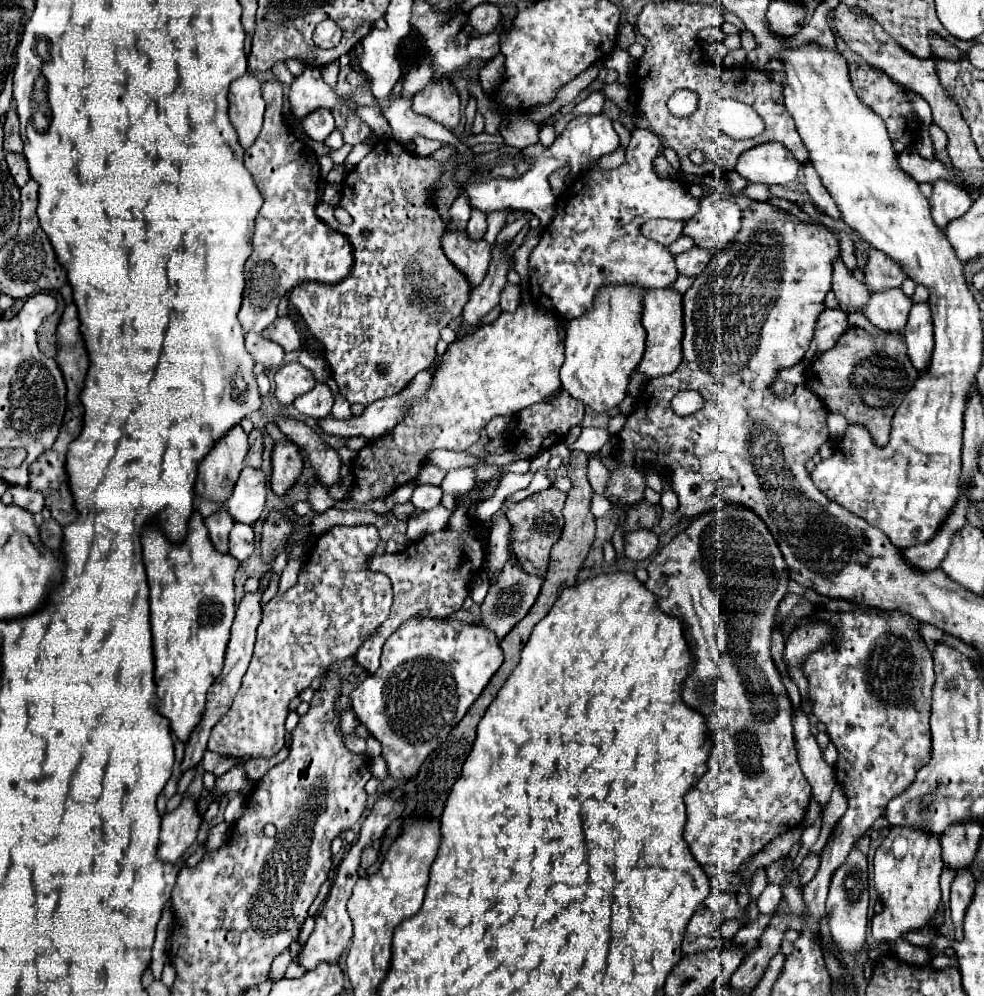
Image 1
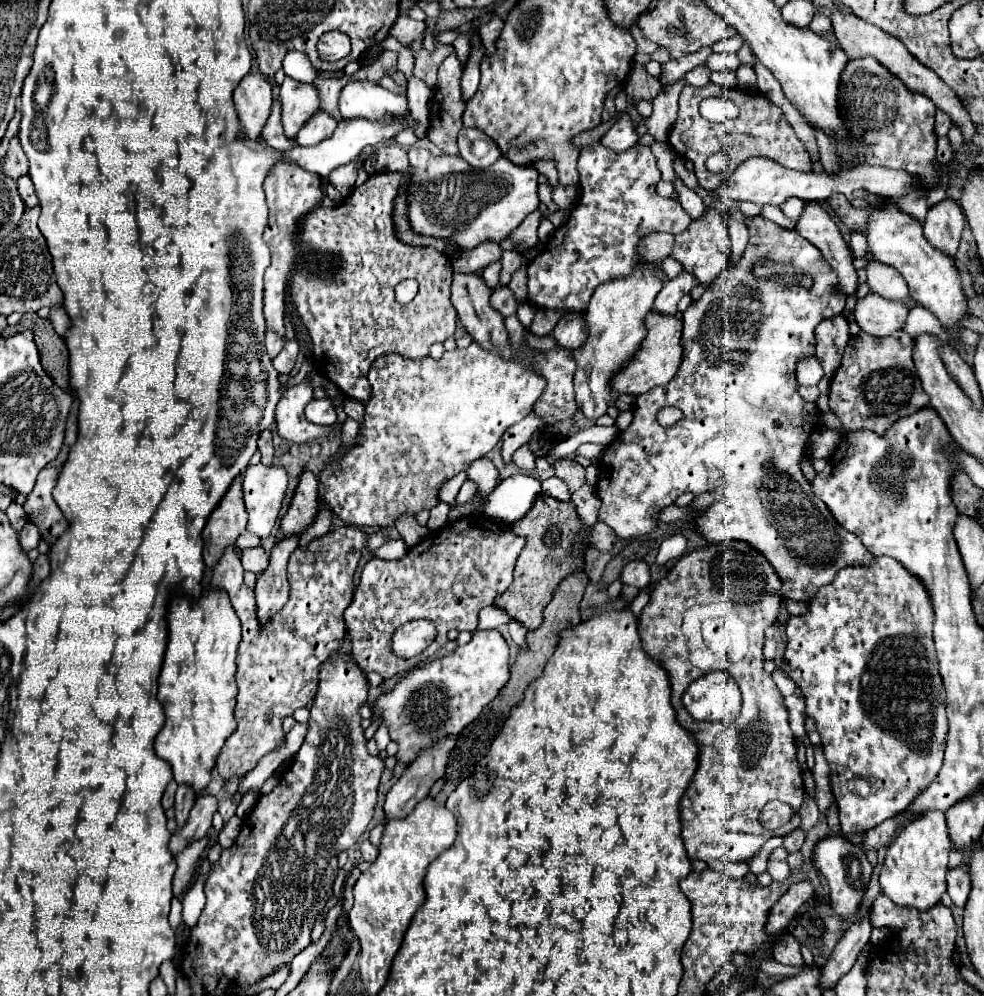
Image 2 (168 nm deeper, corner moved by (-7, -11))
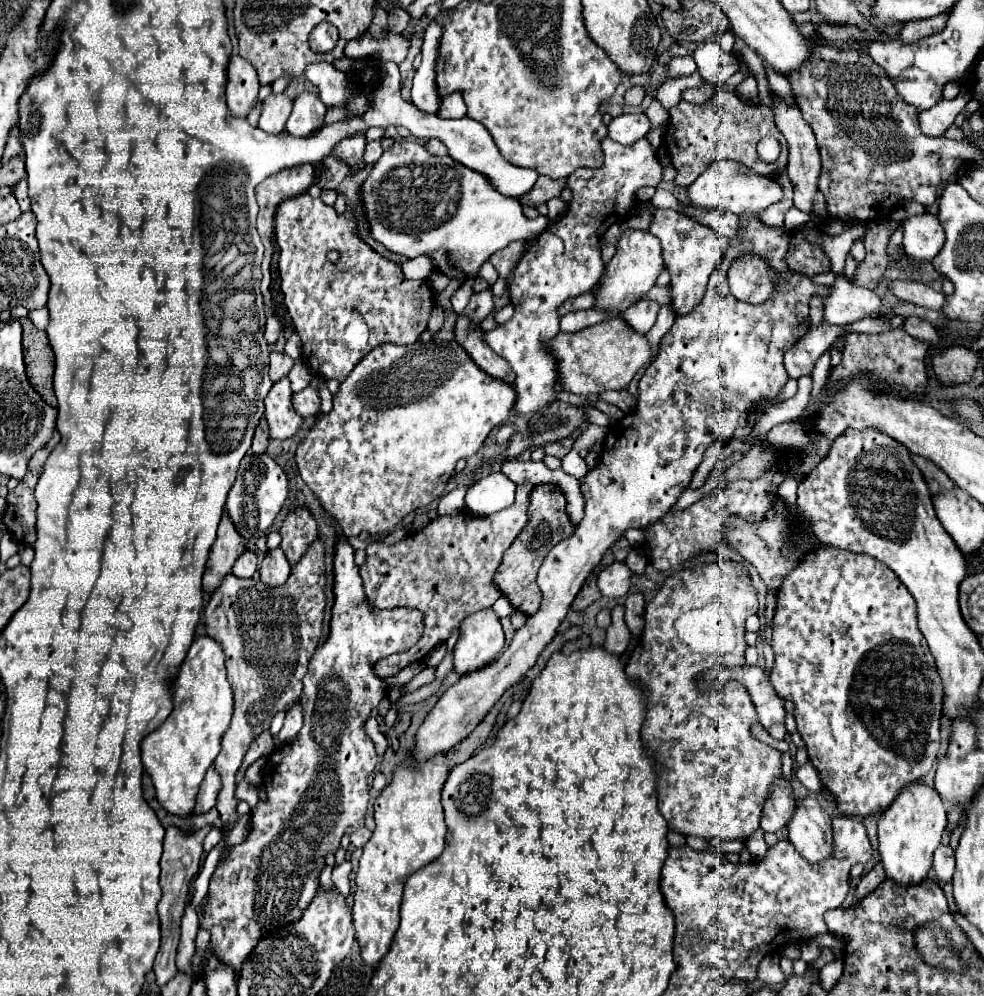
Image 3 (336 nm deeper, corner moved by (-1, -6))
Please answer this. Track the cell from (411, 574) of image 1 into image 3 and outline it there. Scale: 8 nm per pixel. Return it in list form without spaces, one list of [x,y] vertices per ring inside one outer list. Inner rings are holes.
[[[518,485],[518,495],[516,503],[510,509],[498,511],[496,515],[488,517],[478,517],[478,515],[468,515],[468,511],[452,515],[452,517],[436,517],[430,521],[422,531],[416,531],[408,537],[404,537],[396,545],[380,545],[378,541],[370,543],[366,547],[366,561],[360,565],[360,577],[364,583],[364,593],[368,603],[374,609],[390,609],[390,607],[412,607],[424,613],[424,635],[416,647],[412,647],[406,653],[400,655],[390,655],[380,659],[374,665],[374,673],[378,677],[390,677],[402,671],[406,665],[414,661],[424,661],[426,655],[440,643],[444,643],[450,637],[450,631],[460,627],[460,623],[482,609],[488,609],[498,597],[500,591],[496,591],[494,585],[494,573],[500,567],[500,561],[506,553],[506,549],[514,543],[514,539],[520,535],[520,531],[526,527],[528,517],[526,517],[526,507],[528,507],[528,495],[530,495],[530,485]]]

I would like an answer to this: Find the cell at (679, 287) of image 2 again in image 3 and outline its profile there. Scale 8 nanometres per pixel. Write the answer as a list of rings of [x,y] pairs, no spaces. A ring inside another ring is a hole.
[[[640,299],[640,303],[636,303],[636,307],[630,307],[624,313],[624,319],[630,323],[632,329],[646,333],[652,329],[652,325],[656,323],[656,315],[660,311],[660,303],[658,301],[650,301],[650,299]]]

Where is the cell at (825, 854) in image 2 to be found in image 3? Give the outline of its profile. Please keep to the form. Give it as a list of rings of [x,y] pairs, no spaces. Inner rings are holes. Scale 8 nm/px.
[[[806,797],[796,803],[796,813],[788,823],[790,843],[808,863],[828,861],[834,849],[832,817],[814,797]]]

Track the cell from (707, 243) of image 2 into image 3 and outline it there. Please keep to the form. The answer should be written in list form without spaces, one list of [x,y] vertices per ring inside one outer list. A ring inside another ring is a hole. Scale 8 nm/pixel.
[[[658,209],[654,213],[654,221],[652,221],[648,231],[662,241],[664,265],[670,271],[672,305],[674,305],[678,315],[684,315],[700,303],[700,299],[706,291],[708,279],[710,279],[712,271],[718,267],[718,263],[726,251],[728,239],[718,235],[712,227],[700,225],[700,223],[680,215],[674,209]]]

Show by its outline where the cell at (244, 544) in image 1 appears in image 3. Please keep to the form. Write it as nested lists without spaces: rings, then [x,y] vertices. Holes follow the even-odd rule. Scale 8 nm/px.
[[[244,551],[244,555],[240,555],[238,561],[234,563],[232,573],[238,577],[252,577],[256,567],[258,567],[258,555],[254,551]]]

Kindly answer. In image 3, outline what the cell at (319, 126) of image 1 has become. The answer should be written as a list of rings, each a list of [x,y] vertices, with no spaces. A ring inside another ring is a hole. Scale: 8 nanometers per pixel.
[[[302,93],[294,99],[292,115],[286,123],[286,131],[294,137],[308,137],[324,125],[328,107],[314,93]]]

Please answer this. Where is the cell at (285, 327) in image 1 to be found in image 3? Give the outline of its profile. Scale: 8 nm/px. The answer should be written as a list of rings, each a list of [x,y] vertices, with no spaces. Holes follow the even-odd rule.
[[[270,353],[270,379],[278,381],[286,377],[292,365],[294,365],[294,359],[288,357],[286,353]]]

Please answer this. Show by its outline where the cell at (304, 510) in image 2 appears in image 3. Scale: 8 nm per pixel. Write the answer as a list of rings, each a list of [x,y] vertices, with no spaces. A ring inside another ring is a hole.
[[[300,505],[284,519],[280,535],[282,535],[280,549],[286,553],[290,563],[296,563],[296,559],[304,555],[304,547],[308,547],[308,543],[312,543],[312,539],[318,537],[316,517],[310,513],[306,505]]]

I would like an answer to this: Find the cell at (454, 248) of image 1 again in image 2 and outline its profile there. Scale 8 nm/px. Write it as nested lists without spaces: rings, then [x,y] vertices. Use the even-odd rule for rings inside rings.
[[[453,274],[450,299],[456,308],[456,314],[464,326],[464,330],[474,338],[476,344],[504,356],[504,360],[506,360],[506,358],[510,358],[510,346],[508,346],[508,332],[504,326],[504,318],[500,316],[500,312],[490,308],[488,298],[490,298],[490,290],[486,288],[482,276],[478,276],[478,274]]]

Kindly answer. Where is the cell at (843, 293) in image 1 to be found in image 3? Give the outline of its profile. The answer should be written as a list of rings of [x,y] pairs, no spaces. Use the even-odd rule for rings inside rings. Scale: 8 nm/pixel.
[[[778,101],[776,109],[774,109],[774,117],[776,117],[776,123],[778,123],[782,135],[788,139],[788,145],[790,145],[790,159],[788,159],[786,171],[794,185],[794,207],[806,215],[812,215],[814,195],[818,193],[818,177],[820,177],[820,169],[822,169],[814,131],[812,131],[812,127],[808,127],[808,123],[804,123],[800,109],[786,107],[782,101]]]

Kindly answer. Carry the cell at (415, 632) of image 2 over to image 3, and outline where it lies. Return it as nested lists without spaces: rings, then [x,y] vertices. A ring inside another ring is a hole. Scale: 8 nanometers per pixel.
[[[340,541],[336,545],[336,557],[334,557],[334,609],[332,609],[332,621],[330,621],[330,637],[326,639],[324,645],[320,645],[316,649],[316,655],[310,659],[310,665],[308,665],[308,673],[304,677],[304,691],[300,695],[300,705],[304,709],[304,725],[298,733],[298,737],[290,743],[290,745],[284,745],[280,749],[276,749],[270,759],[266,761],[266,767],[264,767],[264,787],[266,787],[266,799],[264,801],[258,801],[256,807],[252,807],[250,815],[252,815],[252,827],[250,827],[250,833],[246,837],[244,843],[240,845],[234,845],[230,847],[228,855],[224,855],[224,859],[218,861],[216,865],[216,871],[210,879],[210,889],[206,893],[206,903],[202,905],[202,915],[200,915],[200,927],[210,931],[210,937],[212,937],[212,947],[216,951],[216,955],[220,957],[222,963],[226,963],[228,967],[232,967],[234,971],[240,971],[240,967],[244,965],[244,961],[250,957],[250,953],[256,949],[256,945],[260,943],[260,939],[264,939],[266,935],[270,935],[272,931],[276,931],[278,927],[284,927],[284,925],[292,925],[296,921],[300,921],[302,913],[308,909],[312,897],[316,895],[318,891],[318,877],[320,877],[320,871],[324,869],[324,857],[328,853],[336,853],[338,847],[340,847],[340,839],[344,837],[346,831],[350,831],[350,827],[356,827],[360,821],[364,821],[366,817],[366,807],[368,807],[368,799],[370,799],[370,787],[368,787],[368,777],[372,775],[372,771],[376,769],[378,765],[378,755],[376,755],[376,749],[374,749],[374,743],[372,739],[364,733],[364,721],[368,719],[370,711],[376,709],[376,705],[382,701],[384,693],[386,693],[386,687],[384,687],[384,681],[378,679],[372,671],[372,665],[382,659],[382,657],[388,657],[392,653],[402,653],[402,651],[408,651],[410,647],[414,647],[422,633],[424,633],[424,615],[416,609],[406,609],[406,607],[400,607],[400,609],[382,609],[382,611],[372,611],[372,607],[366,603],[364,599],[364,591],[362,591],[362,579],[360,579],[360,573],[358,573],[358,565],[354,563],[354,549]]]

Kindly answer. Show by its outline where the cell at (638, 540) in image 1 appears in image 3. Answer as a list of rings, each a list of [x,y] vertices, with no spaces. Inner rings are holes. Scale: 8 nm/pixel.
[[[614,561],[598,575],[598,587],[604,597],[622,597],[630,591],[632,571],[626,563]]]

